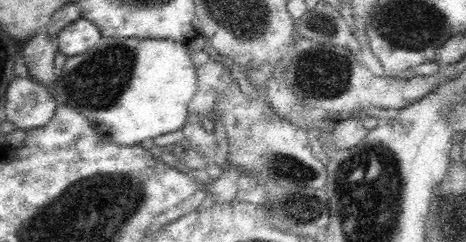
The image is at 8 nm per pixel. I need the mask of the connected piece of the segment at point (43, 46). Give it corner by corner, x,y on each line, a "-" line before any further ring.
47,33
34,35
20,45
28,75
38,83
50,87
56,79
54,75
54,53
58,50
54,38

